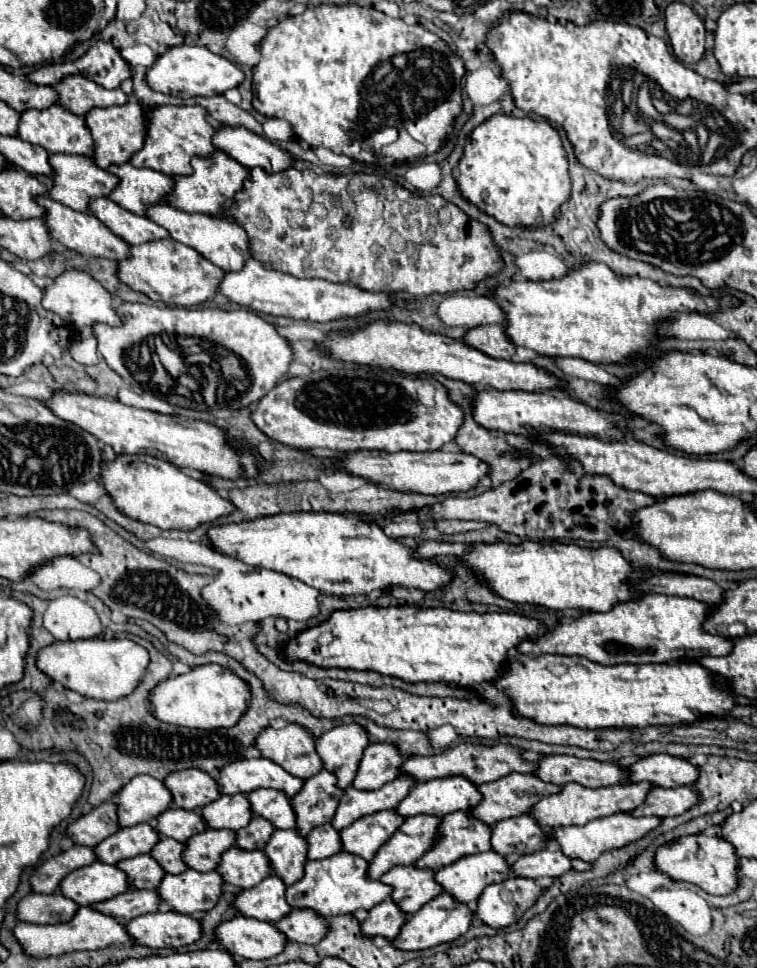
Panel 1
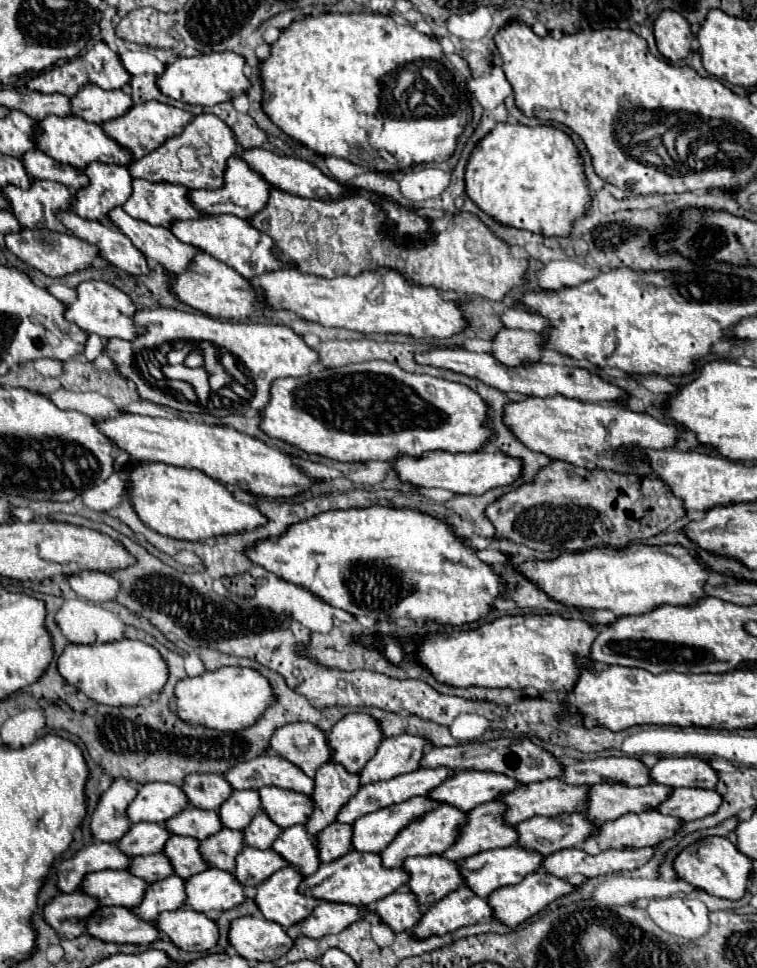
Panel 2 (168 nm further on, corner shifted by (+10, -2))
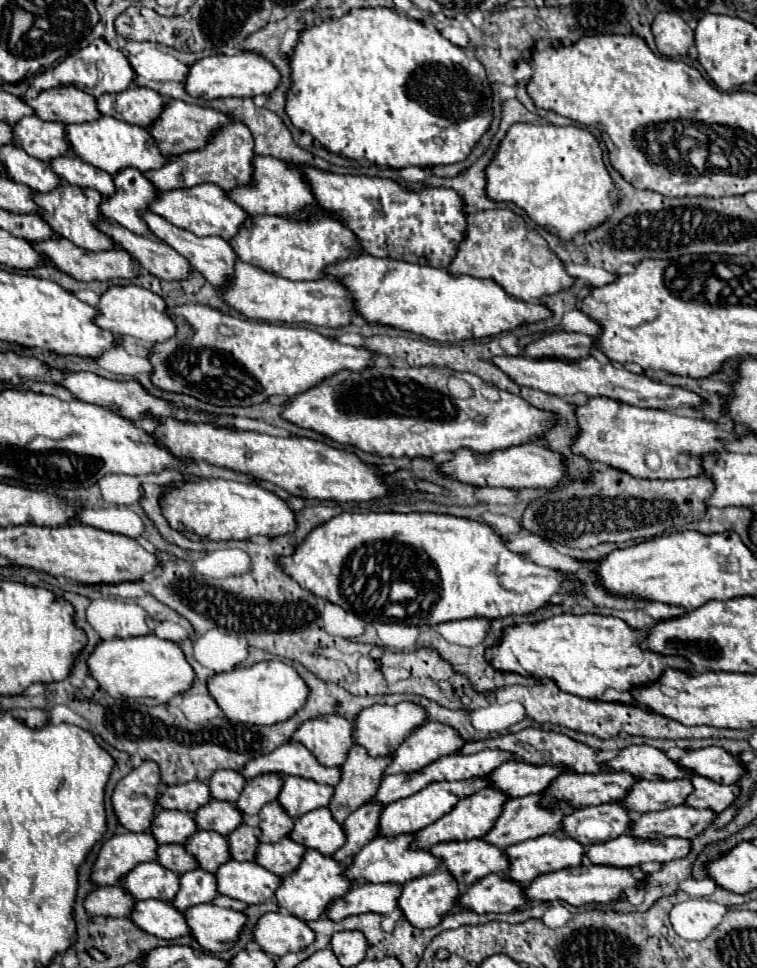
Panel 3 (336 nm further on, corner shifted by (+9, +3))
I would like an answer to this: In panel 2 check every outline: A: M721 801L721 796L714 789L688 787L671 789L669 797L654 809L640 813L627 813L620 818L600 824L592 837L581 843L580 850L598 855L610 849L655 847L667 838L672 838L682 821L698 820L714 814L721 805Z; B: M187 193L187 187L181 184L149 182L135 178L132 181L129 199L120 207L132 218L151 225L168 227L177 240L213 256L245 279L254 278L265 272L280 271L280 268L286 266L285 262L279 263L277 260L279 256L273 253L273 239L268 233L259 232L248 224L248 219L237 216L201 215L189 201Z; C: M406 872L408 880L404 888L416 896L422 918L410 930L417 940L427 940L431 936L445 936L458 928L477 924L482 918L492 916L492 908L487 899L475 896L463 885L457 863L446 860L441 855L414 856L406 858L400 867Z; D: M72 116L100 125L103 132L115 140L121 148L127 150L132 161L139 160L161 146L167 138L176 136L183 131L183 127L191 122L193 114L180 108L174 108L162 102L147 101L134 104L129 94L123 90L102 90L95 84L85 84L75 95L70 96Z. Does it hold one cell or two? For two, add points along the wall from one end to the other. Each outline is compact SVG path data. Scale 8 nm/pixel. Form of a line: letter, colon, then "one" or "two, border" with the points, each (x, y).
A: two, border (654, 809), (668, 814), (682, 820)
B: two, border (202, 216), (186, 219), (176, 218), (168, 227)
C: two, border (462, 885), (444, 895), (422, 912)
D: two, border (133, 104), (120, 115), (105, 119), (99, 124)

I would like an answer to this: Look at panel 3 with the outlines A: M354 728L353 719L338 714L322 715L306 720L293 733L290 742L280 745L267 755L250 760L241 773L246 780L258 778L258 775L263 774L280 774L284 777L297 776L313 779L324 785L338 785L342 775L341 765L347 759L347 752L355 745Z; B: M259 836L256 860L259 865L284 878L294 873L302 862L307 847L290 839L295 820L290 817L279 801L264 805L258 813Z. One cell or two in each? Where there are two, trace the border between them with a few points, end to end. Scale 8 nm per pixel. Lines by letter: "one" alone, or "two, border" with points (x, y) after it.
A: two, border (291, 740), (301, 742), (322, 765), (336, 765), (340, 767)
B: two, border (288, 836), (283, 836), (275, 842), (261, 843)

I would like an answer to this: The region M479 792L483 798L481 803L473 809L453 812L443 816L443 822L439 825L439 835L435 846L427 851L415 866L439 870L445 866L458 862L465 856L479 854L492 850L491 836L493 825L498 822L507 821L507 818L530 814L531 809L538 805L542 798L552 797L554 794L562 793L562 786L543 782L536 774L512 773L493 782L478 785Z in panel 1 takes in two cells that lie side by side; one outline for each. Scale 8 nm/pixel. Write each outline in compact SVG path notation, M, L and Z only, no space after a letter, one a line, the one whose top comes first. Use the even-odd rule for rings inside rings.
M512 773L493 782L478 785L479 792L483 798L481 803L474 806L473 814L482 819L489 826L498 825L498 822L507 821L507 818L530 814L531 809L538 805L542 798L552 797L554 794L562 793L562 786L543 782L536 774Z
M472 809L446 814L443 816L442 824L439 825L439 835L435 846L419 858L415 862L415 866L428 867L436 871L453 864L453 862L458 862L465 856L487 852L487 850L492 850L491 836L492 826L483 822L482 819L478 819Z

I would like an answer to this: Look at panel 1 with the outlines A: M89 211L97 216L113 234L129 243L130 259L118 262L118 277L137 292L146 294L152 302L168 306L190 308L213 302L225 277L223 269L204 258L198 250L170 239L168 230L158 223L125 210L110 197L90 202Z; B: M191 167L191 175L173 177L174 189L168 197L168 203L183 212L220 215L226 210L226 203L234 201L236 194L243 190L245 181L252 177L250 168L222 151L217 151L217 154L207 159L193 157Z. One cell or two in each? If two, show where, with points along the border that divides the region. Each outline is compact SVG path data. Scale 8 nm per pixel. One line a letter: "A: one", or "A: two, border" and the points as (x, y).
A: two, border (169, 239), (146, 241), (130, 246)
B: one

